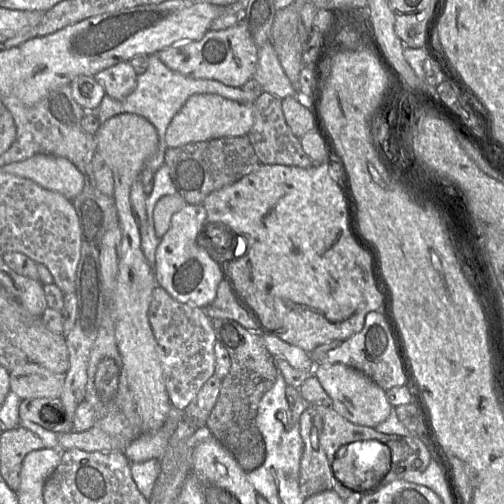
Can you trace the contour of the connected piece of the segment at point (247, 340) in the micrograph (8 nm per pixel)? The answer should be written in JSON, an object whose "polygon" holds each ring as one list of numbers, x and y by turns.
{"polygon":[[211,318,216,340,226,349,231,366,221,380,221,388,206,425,213,436,234,456,244,472,259,468,265,461,266,450,257,426,257,412,263,395,274,385,277,368,268,352,263,336,251,332,231,319]]}

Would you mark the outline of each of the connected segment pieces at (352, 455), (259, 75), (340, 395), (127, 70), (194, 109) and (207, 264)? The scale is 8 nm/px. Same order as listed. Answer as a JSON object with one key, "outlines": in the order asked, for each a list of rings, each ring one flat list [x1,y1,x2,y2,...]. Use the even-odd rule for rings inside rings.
{"outlines":[[[367,440,340,447,332,464,336,478,353,492,372,492,390,470,391,456,387,446]],[[271,40,258,51,258,62,253,78,264,92,279,99,297,96,297,91,285,74]],[[338,363,315,364,312,374,332,399,332,408,351,423,375,428,389,417,392,405,385,391,362,372]],[[129,61,119,62,93,77,104,87,106,94,115,100,123,100,137,85,137,74]],[[217,94,190,96,168,125,165,142,168,147,178,147,220,137,247,135,254,123,254,105,243,104]],[[187,203,173,214,170,227,161,238,155,255,157,284,176,301,203,309,214,301,217,287,224,279,220,264,203,249,204,241,207,244,207,235,213,232,208,230,211,226,206,223,206,217,207,212,202,204],[201,227,202,230,199,232]]]}

